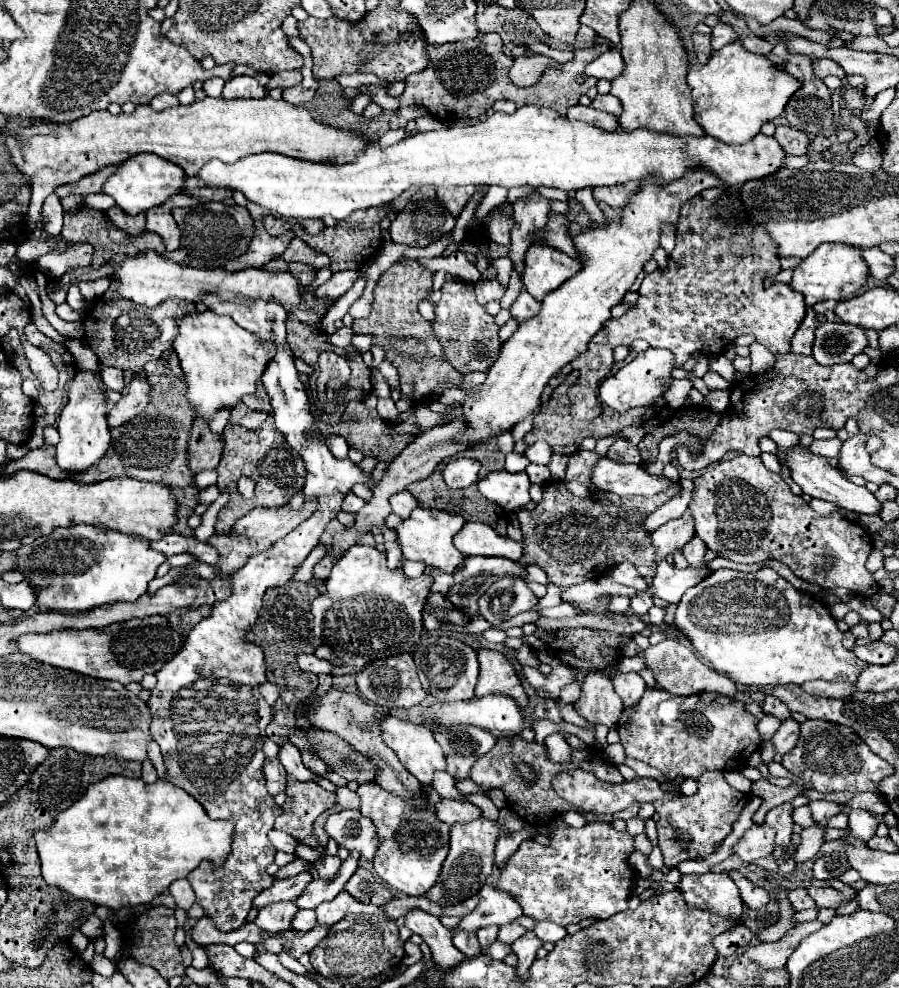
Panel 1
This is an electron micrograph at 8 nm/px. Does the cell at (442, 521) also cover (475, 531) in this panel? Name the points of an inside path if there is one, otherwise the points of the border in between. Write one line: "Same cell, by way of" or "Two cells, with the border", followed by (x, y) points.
Two cells, with the border (465, 522), (464, 527), (454, 536), (453, 543), (454, 546), (460, 552), (462, 552), (464, 556), (467, 557)

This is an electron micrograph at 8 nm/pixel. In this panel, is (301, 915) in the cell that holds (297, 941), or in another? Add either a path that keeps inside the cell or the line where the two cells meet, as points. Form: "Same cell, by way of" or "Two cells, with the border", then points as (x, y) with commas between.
Two cells, with the border (291, 929), (300, 932), (309, 932), (312, 928), (315, 928), (317, 924)

